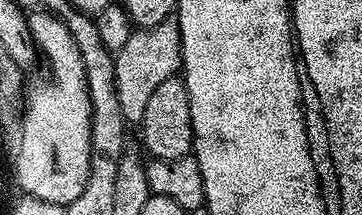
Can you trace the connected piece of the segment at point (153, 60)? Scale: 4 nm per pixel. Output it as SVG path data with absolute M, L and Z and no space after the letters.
M168 18L157 22L157 26L135 28L129 42L125 42L125 46L121 46L121 50L114 53L114 57L115 85L117 98L121 101L121 114L128 125L142 125L149 97L157 91L157 86L161 86L161 82L165 82L165 78L180 71L183 55L178 19Z

